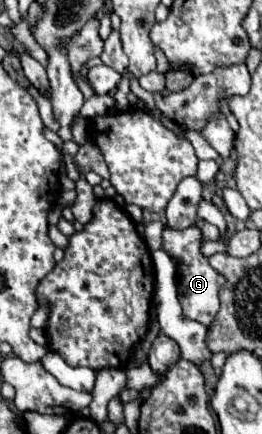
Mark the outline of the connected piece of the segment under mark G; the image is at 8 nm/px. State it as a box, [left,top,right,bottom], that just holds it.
[163,225,223,327]

